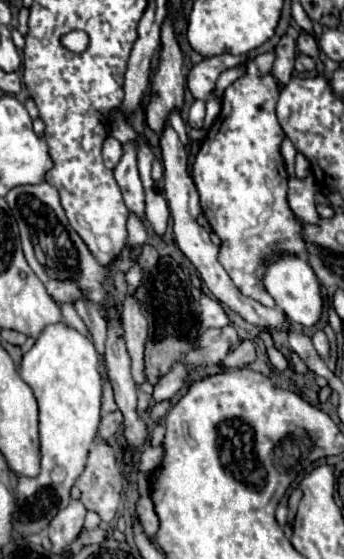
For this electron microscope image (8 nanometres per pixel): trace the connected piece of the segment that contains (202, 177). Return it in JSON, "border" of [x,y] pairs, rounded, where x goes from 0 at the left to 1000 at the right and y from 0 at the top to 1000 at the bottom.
{"border":[[[797,97],[744,100],[715,114],[715,136],[651,161],[634,215],[605,233],[558,293],[587,379],[640,426],[634,469],[709,530],[779,551],[797,551],[797,537],[762,504],[773,465],[814,451],[878,462],[895,454],[878,394],[837,369],[837,311],[814,275],[826,236],[797,200],[814,150],[785,132],[791,111]]]}

